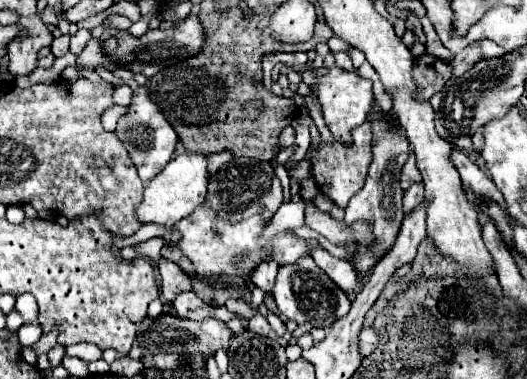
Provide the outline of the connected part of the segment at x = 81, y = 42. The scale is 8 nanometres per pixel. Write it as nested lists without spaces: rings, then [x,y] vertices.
[[[80,29],[74,37],[72,37],[72,43],[70,43],[70,53],[74,53],[74,55],[78,55],[84,47],[86,47],[86,43],[92,39],[92,35],[90,35],[90,31],[86,31],[86,29]]]

